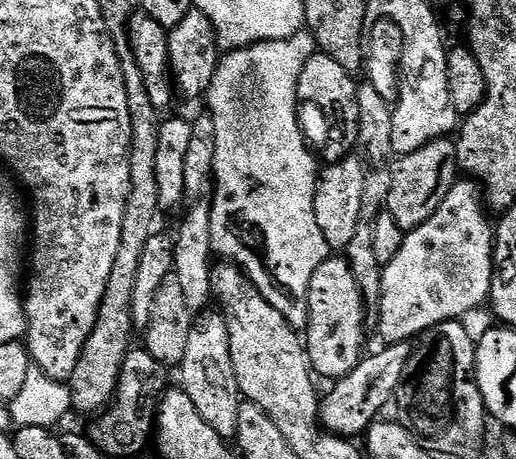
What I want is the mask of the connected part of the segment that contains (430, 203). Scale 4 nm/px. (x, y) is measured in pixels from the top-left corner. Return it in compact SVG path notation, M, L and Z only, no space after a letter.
M439 137L417 151L396 156L390 164L392 187L385 209L393 215L393 219L397 219L404 231L421 227L421 223L425 223L425 219L429 219L433 211L437 211L437 207L445 203L445 195L449 195L449 191L455 186L460 172L455 141L447 137Z

